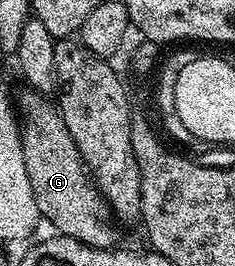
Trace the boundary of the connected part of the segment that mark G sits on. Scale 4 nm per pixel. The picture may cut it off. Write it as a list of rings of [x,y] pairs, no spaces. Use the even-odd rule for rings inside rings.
[[[25,91],[21,97],[21,109],[19,105],[19,128],[21,130],[21,146],[23,147],[23,163],[27,163],[27,179],[31,179],[31,191],[35,195],[35,203],[39,207],[42,218],[47,222],[50,221],[54,225],[56,232],[62,237],[70,237],[79,243],[87,243],[96,249],[111,249],[118,244],[117,241],[121,237],[118,222],[111,216],[111,210],[105,198],[101,196],[97,186],[93,184],[93,179],[89,175],[89,170],[85,167],[85,161],[81,158],[79,147],[75,143],[75,139],[71,139],[71,131],[67,131],[67,123],[63,123],[61,118],[61,111],[57,108],[56,104],[48,96],[34,93],[32,91]]]

